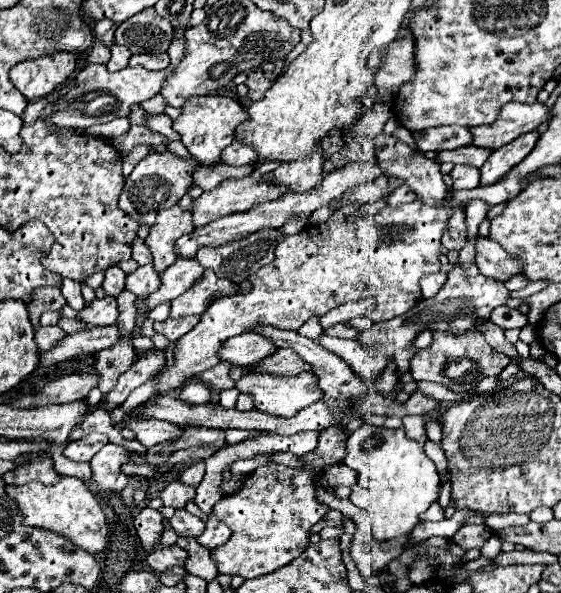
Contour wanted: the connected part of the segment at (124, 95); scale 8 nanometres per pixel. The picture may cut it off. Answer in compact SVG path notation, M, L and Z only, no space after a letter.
M90 63L86 69L82 69L76 75L76 87L70 93L66 93L62 99L58 99L60 113L56 113L56 117L52 117L52 123L60 125L60 127L84 129L84 127L108 123L118 117L128 117L132 105L142 103L146 99L152 99L160 91L168 73L170 73L170 69L148 71L142 65L126 67L122 71L110 73L106 69L106 65Z

